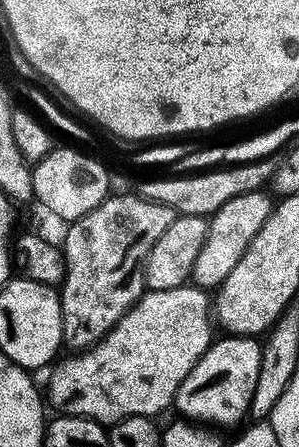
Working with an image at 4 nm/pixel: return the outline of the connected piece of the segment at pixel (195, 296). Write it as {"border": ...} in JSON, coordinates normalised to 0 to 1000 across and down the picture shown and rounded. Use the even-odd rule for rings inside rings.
{"border":[[[629,635],[552,653],[508,649],[482,655],[462,680],[321,774],[288,787],[224,796],[237,801],[214,799],[167,830],[167,906],[184,906],[201,928],[291,935],[355,957],[435,935],[528,937],[528,926],[582,911],[605,859],[622,852],[632,832],[659,823],[692,781],[709,774],[706,720],[712,729],[709,660],[689,649],[669,649],[662,638]]]}

